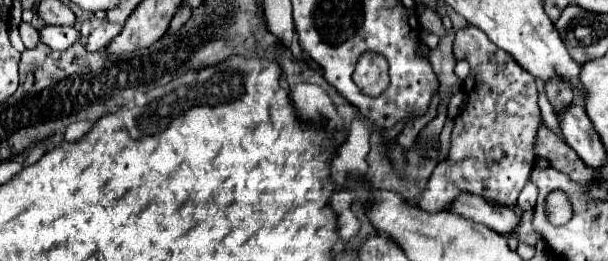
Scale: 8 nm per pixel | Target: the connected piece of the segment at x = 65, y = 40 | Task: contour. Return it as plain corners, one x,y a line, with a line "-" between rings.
43,25
41,31
41,41
45,45
49,45
51,49
57,49
57,51
63,51
67,47
71,47
77,39
79,39
79,31
75,27
51,27
51,25

